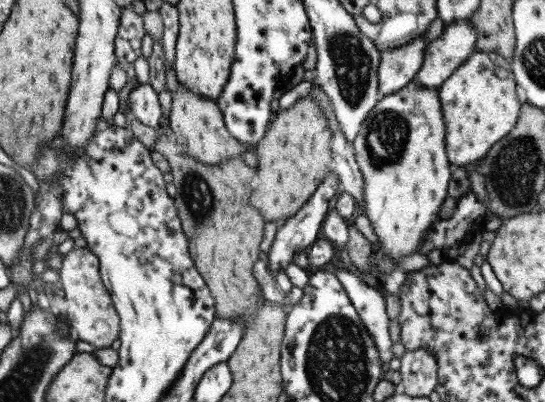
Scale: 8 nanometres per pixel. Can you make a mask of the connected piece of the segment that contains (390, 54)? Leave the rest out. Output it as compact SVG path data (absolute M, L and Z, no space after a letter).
M425 35L414 38L405 46L383 50L378 64L378 89L383 96L401 90L415 80L424 61L427 39Z

